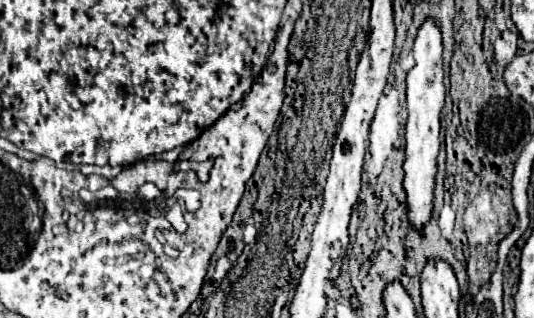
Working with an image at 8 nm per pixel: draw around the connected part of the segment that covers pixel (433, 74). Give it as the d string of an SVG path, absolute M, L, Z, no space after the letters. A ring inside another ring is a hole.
M426 17L418 29L418 37L412 47L416 65L408 71L408 125L406 125L406 161L404 161L404 189L408 193L408 219L412 227L422 229L432 211L432 191L436 175L436 157L440 147L440 109L444 105L442 83L442 31L434 17Z

